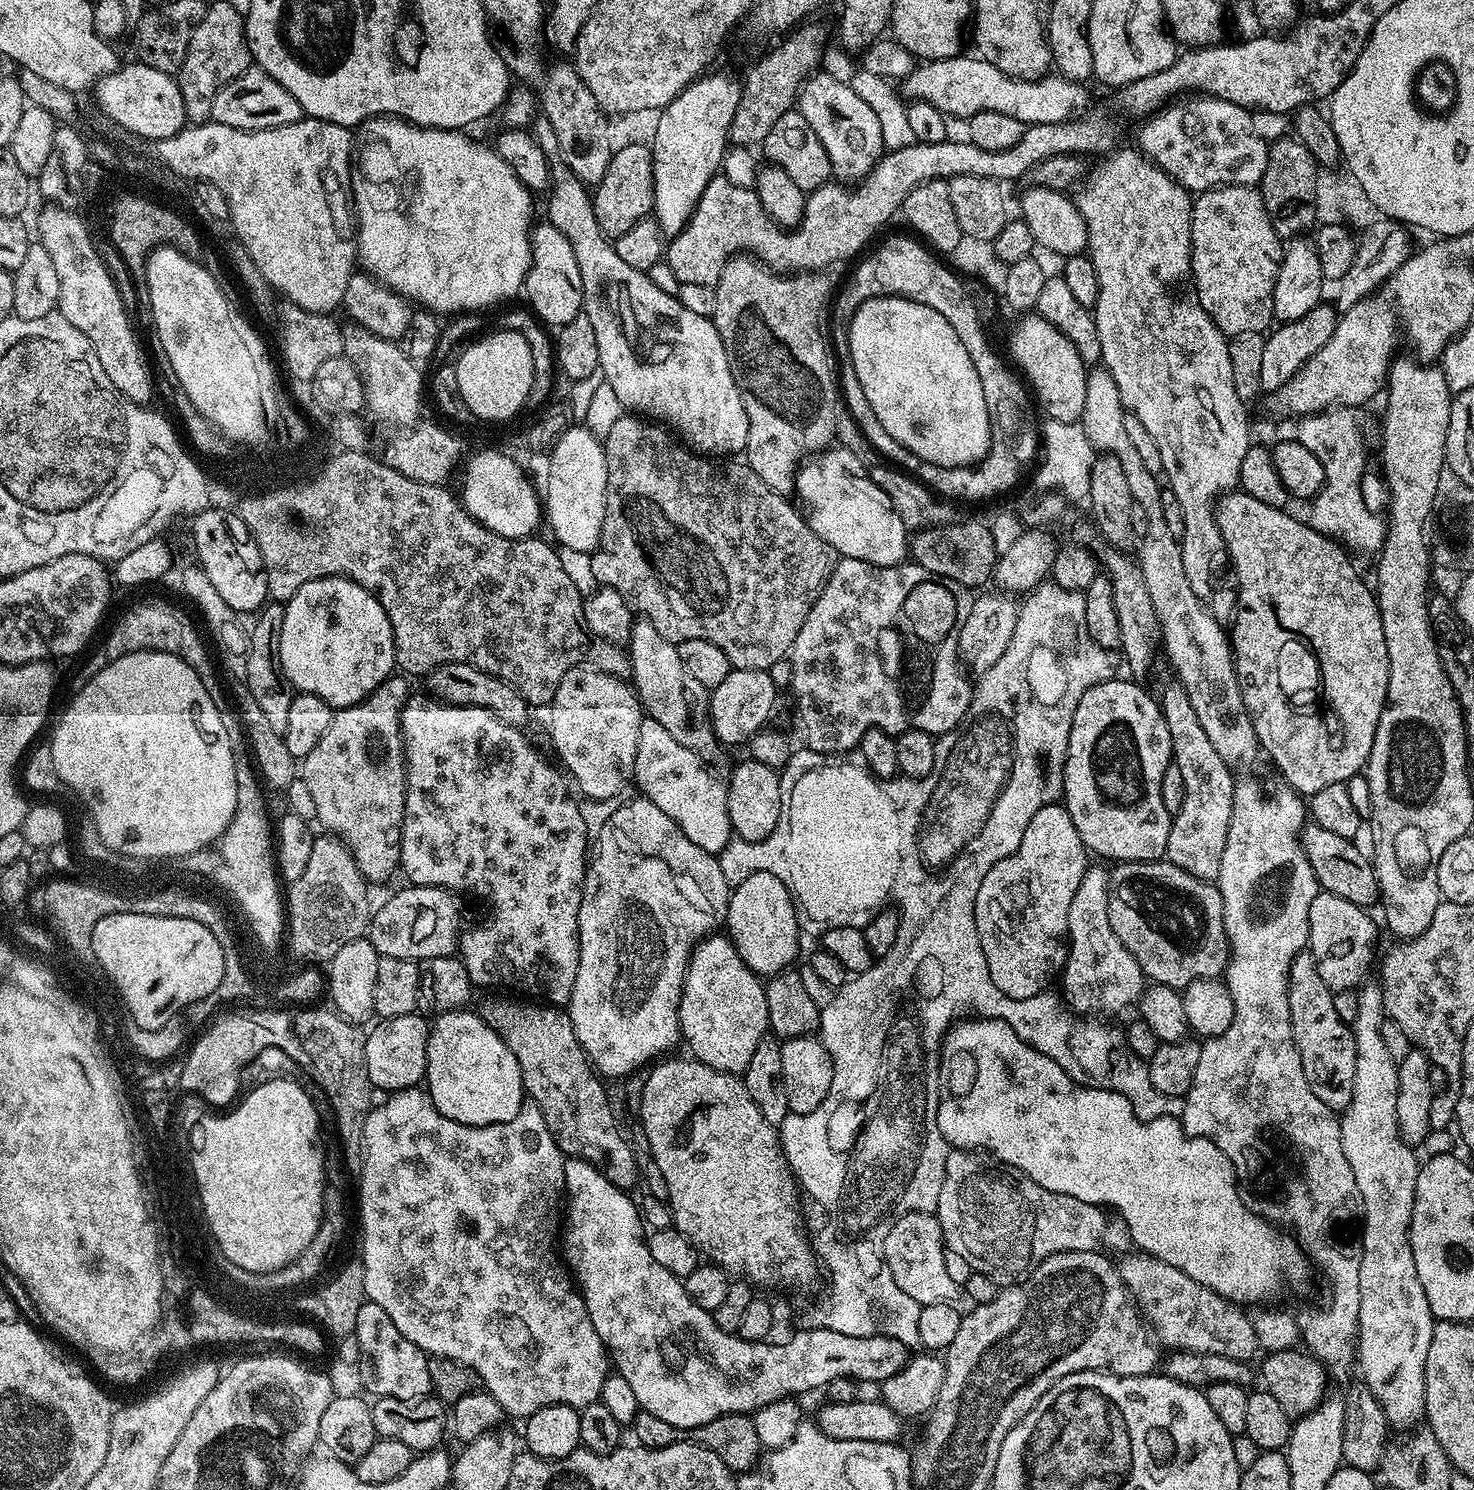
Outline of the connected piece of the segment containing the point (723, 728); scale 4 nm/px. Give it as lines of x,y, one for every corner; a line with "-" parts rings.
733,668
711,689
708,697
708,717
712,719
712,729
721,745
740,744
747,745
748,740
760,728
769,723
772,716
772,707
776,704
776,684
772,681
773,673
768,670
746,670
745,668

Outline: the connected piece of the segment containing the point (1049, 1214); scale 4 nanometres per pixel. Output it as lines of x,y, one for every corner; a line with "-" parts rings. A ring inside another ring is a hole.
952,1148
946,1158
942,1194
934,1209
942,1226
944,1243
954,1254
962,1254
974,1272
986,1274
998,1286
1018,1284
1046,1258
1063,1252
1095,1252
1102,1244
1105,1209
1098,1204
1078,1202
1078,1198
1046,1190
1034,1178
1000,1163
984,1150

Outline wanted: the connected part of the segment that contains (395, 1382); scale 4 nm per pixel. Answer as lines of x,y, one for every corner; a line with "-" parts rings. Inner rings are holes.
364,1302
358,1310
355,1336
360,1347
360,1359
364,1368
365,1393
373,1392
373,1397
389,1396
403,1400
420,1400
432,1392
428,1356
398,1326
394,1326
390,1314
382,1306

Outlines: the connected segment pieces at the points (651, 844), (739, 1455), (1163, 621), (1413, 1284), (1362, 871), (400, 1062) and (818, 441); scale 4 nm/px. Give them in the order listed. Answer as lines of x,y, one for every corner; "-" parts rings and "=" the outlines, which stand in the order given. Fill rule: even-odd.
637,798
637,800
630,801
629,804
622,805
621,808
619,808
619,806
613,807
610,818
604,822
600,832
600,845
594,851
594,855
587,865
584,873
584,885
580,891
580,905
578,906
578,938
580,939
578,974
574,978
572,999
568,1001
566,1011
568,1017
572,1019
574,1034
584,1048
584,1053
586,1053
589,1060
591,1060
592,1067
596,1072
604,1078
607,1078
607,1076
627,1078
633,1072
638,1072
645,1066
651,1065
657,1058
668,1054
663,1054
663,1052
670,1051
676,1043
678,1045
681,1043
680,1003
682,1002
682,986
686,978
688,960
691,958
692,951
695,950
697,944
699,944
705,936
715,933
717,929
719,929
716,927
718,927
719,924
721,927
722,921
727,917
730,886
726,882
726,878
722,878
719,859
711,856
706,850
699,848
694,842
690,842
690,838
686,838
686,834
682,834
682,830
673,822
670,814
662,814
662,810
658,810
658,806
654,806
654,802
-
699,872
700,888
704,891
704,896
700,896
695,900
694,897
687,896
687,894
684,893
691,890
691,882
684,880
679,884
679,882
676,881
676,876
696,876
=
641,1410
637,1412
636,1419
630,1425
631,1431
636,1435
635,1443
646,1448
665,1448
671,1444
688,1441
694,1444
704,1444
710,1450
714,1450
714,1454
718,1454
718,1458
722,1458
724,1465
731,1468
736,1474
752,1471
762,1455
758,1442
758,1430
754,1430
752,1416
748,1414
720,1416
714,1422
706,1422
702,1426
690,1429
670,1426
670,1422
662,1422
662,1418
658,1418
658,1414
650,1414
=
1096,366
1089,371
1086,378
1086,404
1082,410
1078,423
1084,428
1086,438
1090,438
1093,449
1097,453
1116,456
1118,462
1122,462
1122,470
1126,470
1126,483
1130,485
1130,494
1136,504
1146,510
1146,534
1139,537
1138,559
1142,575
1146,578
1146,590
1150,593
1150,602
1156,611
1156,617
1160,623
1158,633
1162,641
1162,650
1168,654
1168,660
1176,670
1178,682
1186,690
1190,698
1190,706
1194,706
1194,715
1198,717
1198,723
1202,725
1202,731
1206,733
1206,738
1210,738
1210,743
1214,745
1214,751
1220,755
1222,762
1226,762
1228,767
1236,770
1239,764
1252,764
1256,760
1256,752
1261,751
1259,741
1256,740
1255,728
1251,724
1243,704
1242,694
1239,690
1239,680
1236,677
1236,670
1233,664
1232,646
1229,633
1224,632
1224,628
1218,617
1212,613
1208,607
1194,594
1194,589
1190,587
1190,581
1186,579
1186,569
1182,566
1182,550
1179,539
1172,533
1170,526
1166,526
1166,518
1162,510
1162,498
1160,497
1161,481
1158,482
1157,473
1146,470
1142,466
1142,458
1138,458
1138,450
1130,443
1130,438
1126,434
1126,422
1124,403
1118,394
1118,386
1114,386
1114,378
1103,366
=
1372,982
1372,984
1367,984
1365,983
1358,991
1358,1014
1354,1018
1354,1022
1350,1025
1352,1037
1354,1038
1354,1046
1356,1047
1354,1090
1352,1091
1350,1102
1342,1109
1342,1115
1340,1116
1342,1150
1346,1154
1346,1162
1350,1162
1350,1170
1354,1170
1354,1182
1358,1182
1360,1202
1362,1205
1362,1224
1364,1220
1364,1229
1361,1232
1359,1229
1358,1232
1358,1243
1360,1246
1360,1269
1358,1270
1360,1309
1358,1310
1358,1318
1360,1319
1360,1331
1358,1333
1356,1354
1358,1357
1358,1372
1360,1368
1361,1374
1364,1375
1361,1376
1363,1383
1367,1384
1369,1390
1374,1394
1374,1398
1378,1398
1378,1402
1382,1406
1389,1425
1393,1429
1404,1428
1400,1430
1408,1430
1413,1426
1419,1425
1416,1423
1419,1420
1421,1423
1424,1416
1424,1367
1426,1366
1426,1350
1430,1350
1430,1338
1432,1337
1432,1325
1434,1323
1434,1317
1430,1310
1430,1302
1426,1302
1426,1290
1422,1290
1422,1282
1418,1282
1418,1270
1414,1266
1414,1254
1410,1250
1410,1242
1408,1241
1408,1227
1410,1226
1412,1207
1414,1206
1414,1190
1418,1186
1418,1174
1420,1173
1421,1165
1421,1161
1419,1159
1416,1160
1416,1156
1412,1153
1412,1148
1408,1144
1420,1144
1430,1135
1430,1102
1434,1095
1434,1089
1430,1082
1431,1067
1425,1052
1411,1050
1406,1054
1406,1058
1402,1059
1399,1063
1390,1058
1390,1053
1386,1050
1386,1045
1382,1040
1382,1030
1380,1029
1386,1019
1384,991
1380,988
1379,983
=
1308,822
1300,830
1300,845
1316,875
1317,885
1330,894
1338,894
1338,898
1346,898
1346,902
1354,902
1361,906
1377,903
1380,887
1376,881
1376,872
1367,851
1359,848
1356,840
1341,838
1331,830
1322,830
1322,826
=
411,1012
398,1018
390,1018
377,1023
377,1028
370,1031
364,1038
366,1050
366,1070
373,1089
381,1093
400,1092
403,1088
417,1087
425,1079
428,1070
428,1034
429,1021
423,1020
420,1014
=
741,254
726,262
726,266
714,286
717,292
717,309
714,310
711,321
715,324
718,334
722,338
730,362
730,370
734,374
734,382
738,386
738,390
742,394
742,402
746,406
746,418
748,419
746,463
749,468
753,468
760,475
762,482
766,482
774,491
781,494
788,494
793,491
798,465
801,461
813,454
825,451
833,443
832,435
836,432
836,407
839,409
842,404
842,396
838,391
838,360
834,355
833,345
830,343
829,308
830,301
834,296
834,288
832,292
832,280
824,275
828,274
820,270
795,274
773,272
767,264
761,264
751,255

